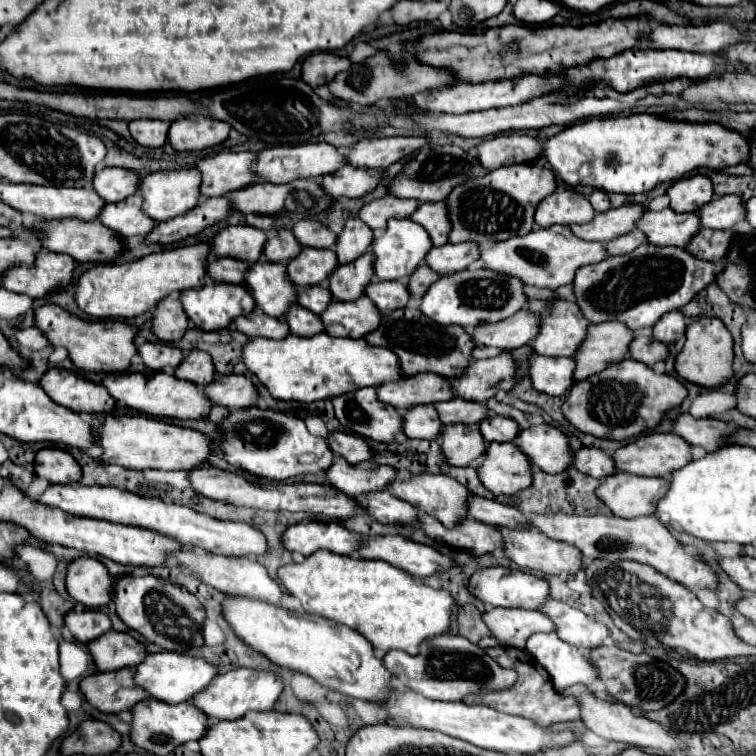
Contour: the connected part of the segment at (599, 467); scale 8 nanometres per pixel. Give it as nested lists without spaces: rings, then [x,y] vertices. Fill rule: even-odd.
[[[582,448],[580,452],[576,452],[574,468],[594,478],[608,478],[610,474],[616,474],[614,458],[602,448]]]

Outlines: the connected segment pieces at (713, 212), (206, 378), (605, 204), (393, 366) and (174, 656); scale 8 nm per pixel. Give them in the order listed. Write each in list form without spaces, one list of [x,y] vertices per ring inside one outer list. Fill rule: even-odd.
[[[734,194],[714,198],[698,214],[702,228],[712,228],[712,230],[730,230],[732,226],[736,226],[746,218],[744,200]]]
[[[202,350],[188,352],[182,364],[174,370],[174,376],[182,380],[190,380],[198,386],[208,386],[214,380],[214,364],[210,360],[210,354]]]
[[[594,190],[594,192],[590,194],[590,202],[592,202],[592,206],[594,206],[596,212],[606,212],[606,210],[610,210],[608,194],[602,192],[602,190]]]
[[[326,332],[312,338],[302,338],[294,334],[284,340],[254,338],[246,342],[242,358],[248,370],[258,376],[258,380],[268,388],[274,398],[296,402],[316,402],[366,386],[376,388],[382,382],[392,382],[404,376],[402,370],[398,370],[398,356],[394,356],[392,350],[370,346],[366,340],[334,338]]]
[[[156,652],[156,654],[148,654],[144,662],[140,662],[134,668],[134,682],[136,686],[144,688],[152,698],[158,698],[160,702],[180,704],[202,692],[216,674],[218,674],[216,666],[208,664],[202,658],[194,658],[178,652]]]

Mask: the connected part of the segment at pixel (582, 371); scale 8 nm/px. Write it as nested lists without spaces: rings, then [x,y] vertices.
[[[602,322],[598,326],[588,326],[588,338],[582,342],[576,352],[576,370],[574,380],[586,380],[596,372],[602,372],[606,366],[626,358],[628,344],[632,342],[634,332],[626,330],[622,322]]]

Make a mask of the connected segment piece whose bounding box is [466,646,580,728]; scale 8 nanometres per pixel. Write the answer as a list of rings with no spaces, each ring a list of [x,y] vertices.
[[[496,646],[496,648],[486,648],[486,654],[490,654],[490,658],[494,658],[502,668],[516,670],[518,682],[514,684],[514,690],[502,690],[502,694],[470,694],[470,698],[466,698],[466,704],[486,704],[496,710],[502,710],[504,714],[530,718],[532,722],[538,722],[538,726],[542,728],[580,718],[578,716],[580,708],[576,698],[560,698],[554,690],[554,684],[550,682],[550,676],[538,664],[538,660],[530,656],[530,652],[510,648],[510,646]]]

